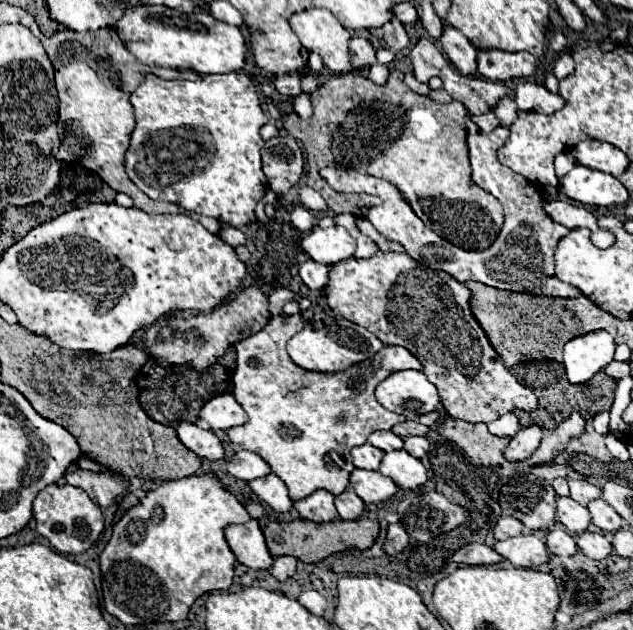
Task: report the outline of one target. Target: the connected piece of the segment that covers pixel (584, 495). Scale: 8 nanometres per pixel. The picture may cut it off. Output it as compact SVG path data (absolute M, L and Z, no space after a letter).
M585 479L569 481L569 489L571 489L571 497L573 497L577 503L581 503L581 505L587 505L591 499L601 497L601 489L597 489L595 485L587 483Z

